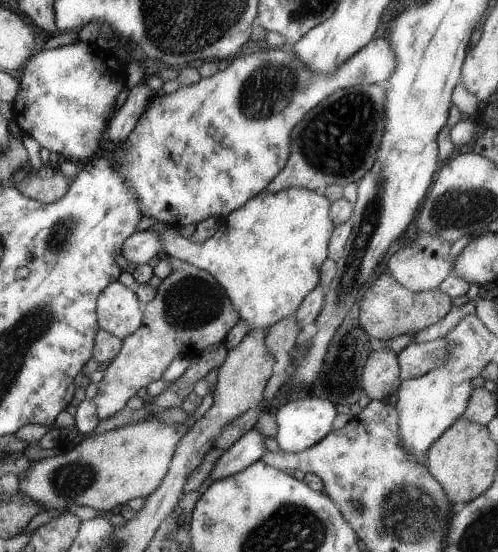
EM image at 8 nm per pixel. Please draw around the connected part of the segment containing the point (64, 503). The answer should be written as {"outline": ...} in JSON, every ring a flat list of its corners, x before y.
{"outline":[[149,419,109,432,97,432,65,452,60,451,55,456,32,461,25,472,18,474,18,489,47,509,61,508,67,511,77,506,89,506,98,512,111,512,117,506,125,507,129,500,148,497,158,490,173,462,175,449,188,430,189,427,184,424,165,424,157,419]]}

